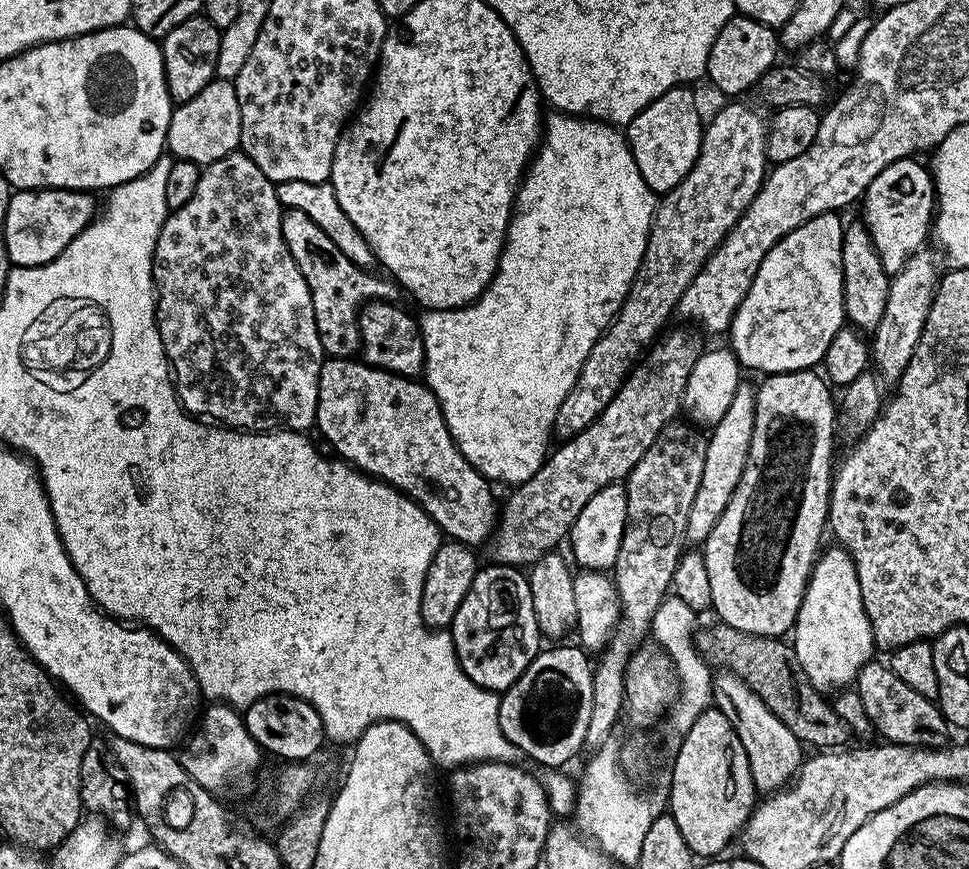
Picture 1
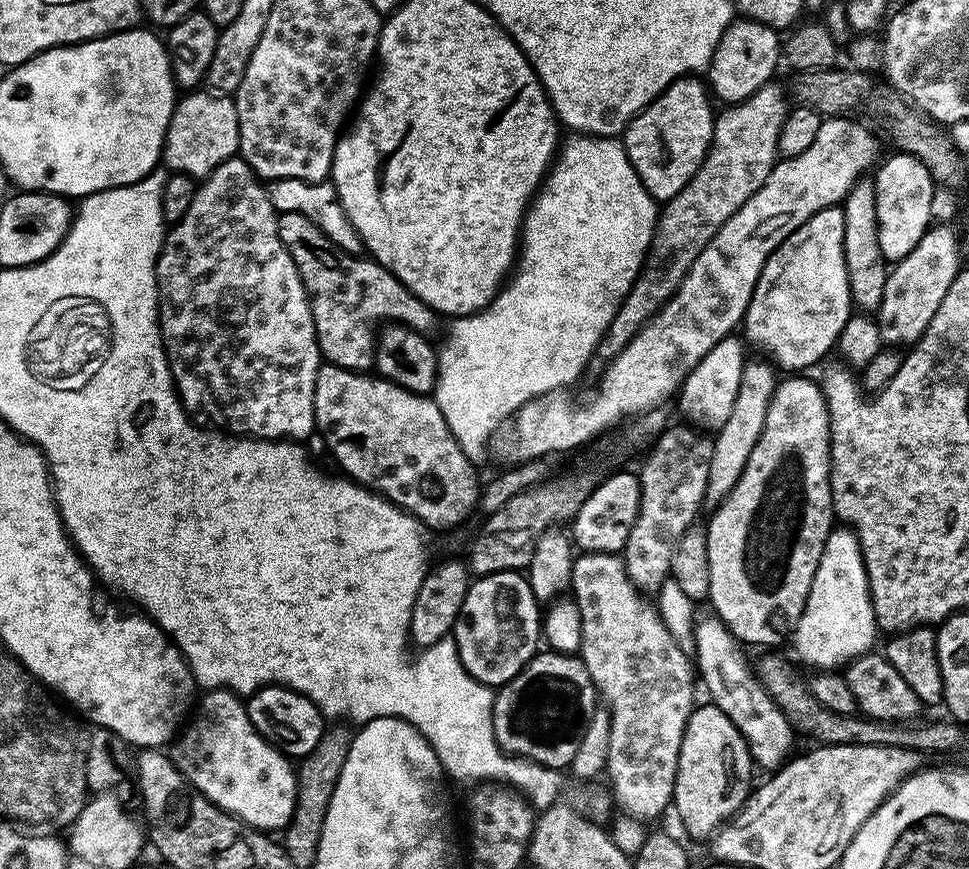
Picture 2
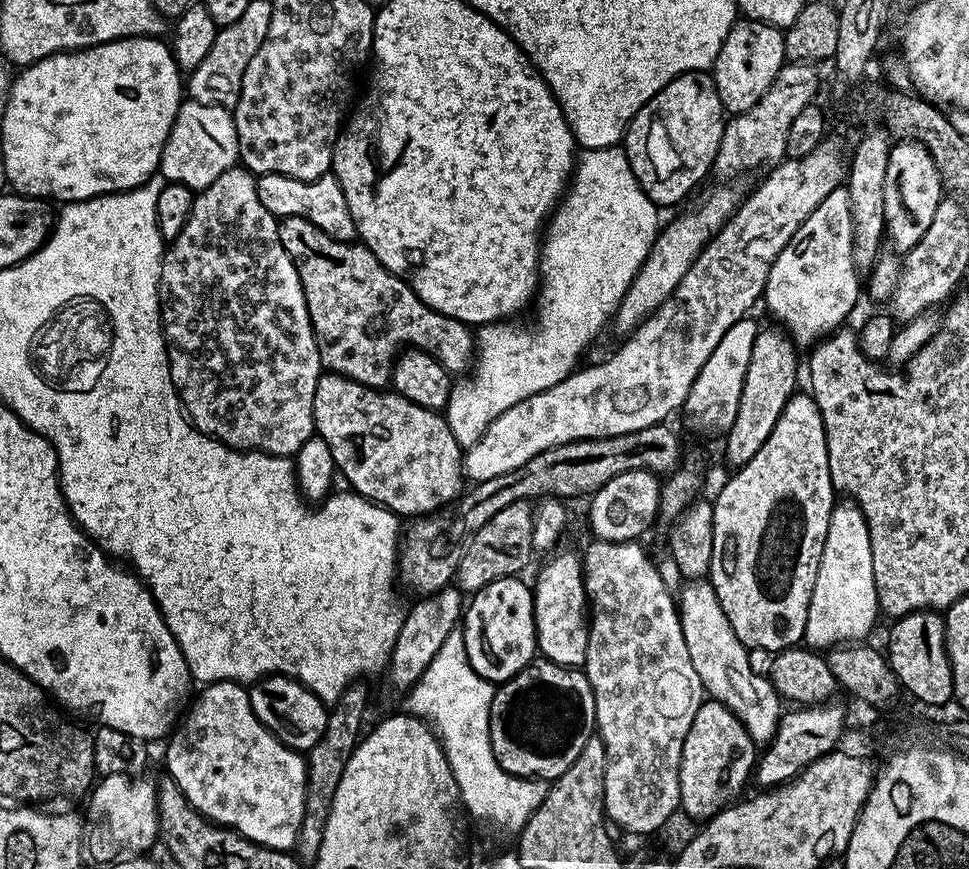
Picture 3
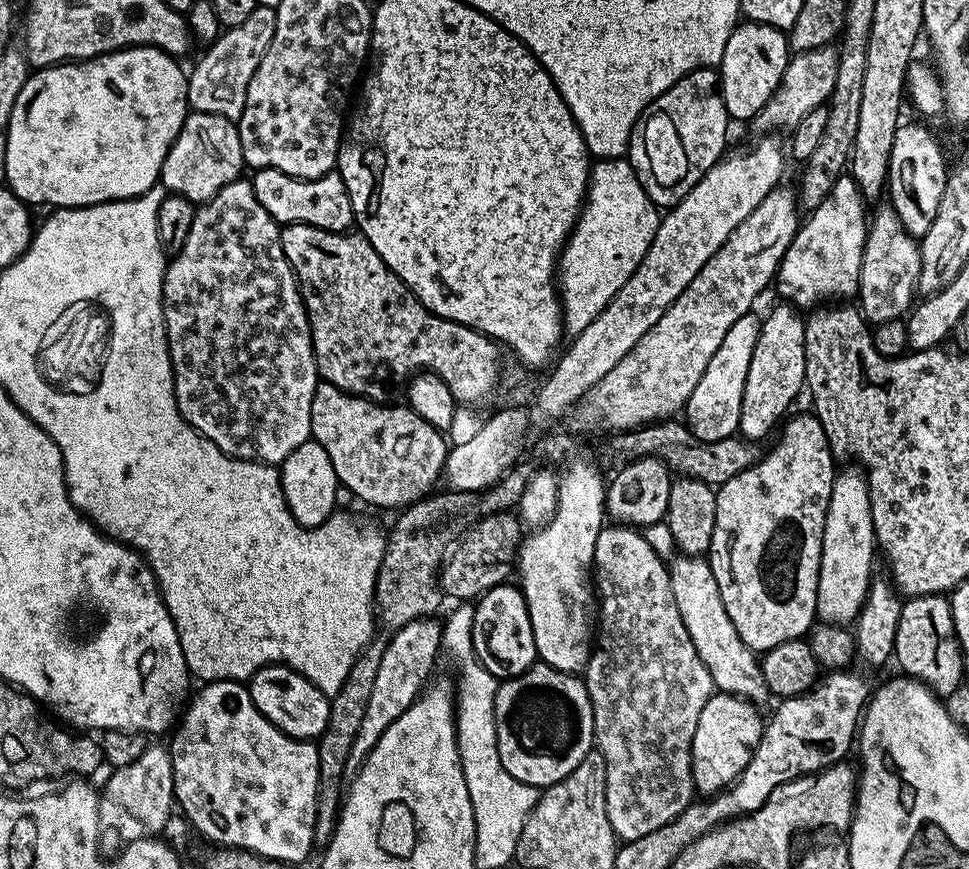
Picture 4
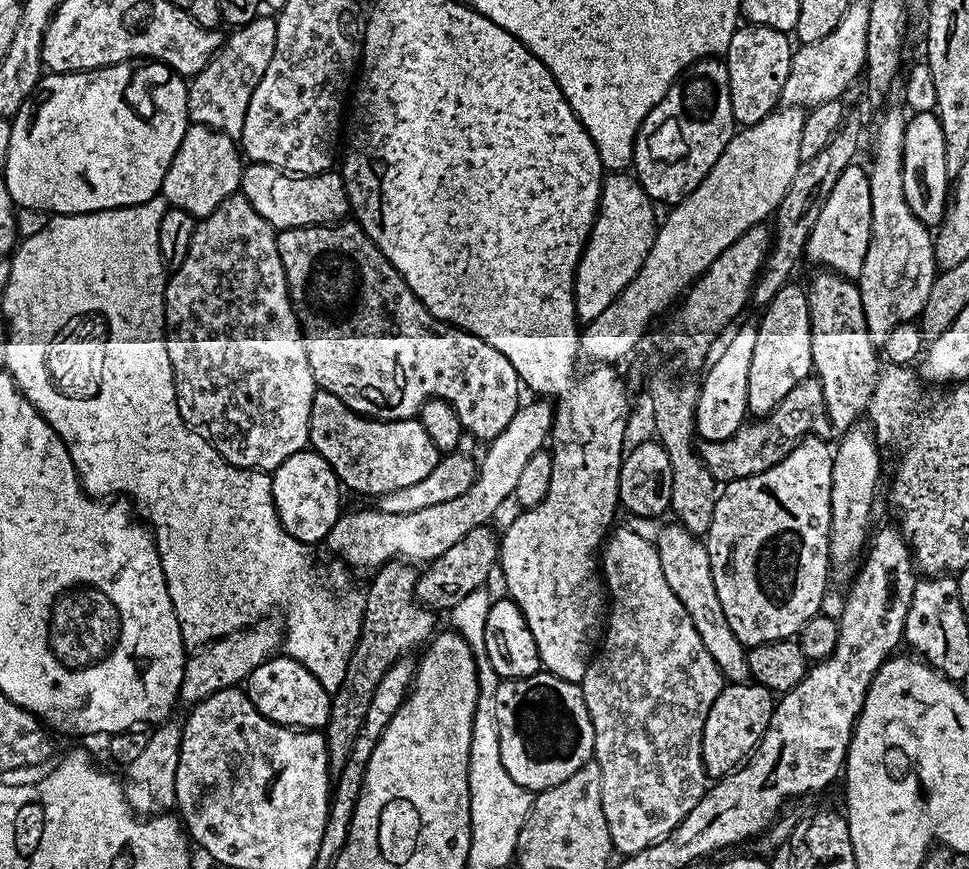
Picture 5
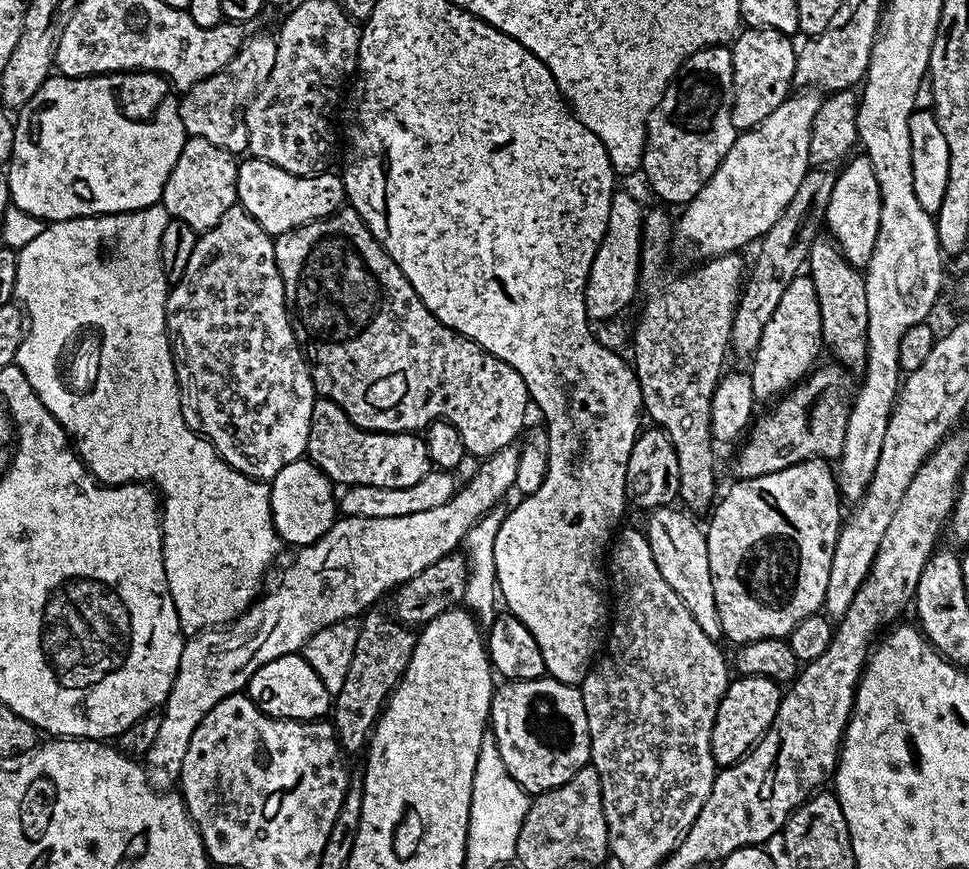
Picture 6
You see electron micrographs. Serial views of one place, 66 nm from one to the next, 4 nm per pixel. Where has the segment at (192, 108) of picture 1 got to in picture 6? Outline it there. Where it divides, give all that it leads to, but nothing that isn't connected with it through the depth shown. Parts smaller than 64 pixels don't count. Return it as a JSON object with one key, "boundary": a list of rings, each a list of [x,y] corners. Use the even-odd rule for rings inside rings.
{"boundary":[[[197,136],[185,139],[182,154],[178,154],[178,162],[174,162],[174,170],[170,170],[160,195],[160,203],[164,205],[169,217],[186,222],[186,226],[198,234],[213,228],[222,214],[226,214],[226,210],[237,203],[237,163],[233,153],[214,146],[214,142],[206,142]]]}

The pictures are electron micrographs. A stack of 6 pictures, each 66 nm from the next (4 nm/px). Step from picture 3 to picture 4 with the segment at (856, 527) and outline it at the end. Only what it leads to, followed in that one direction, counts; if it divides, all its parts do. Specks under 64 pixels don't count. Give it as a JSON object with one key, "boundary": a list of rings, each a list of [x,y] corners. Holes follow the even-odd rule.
{"boundary":[[[848,466],[832,482],[832,493],[822,530],[822,558],[818,574],[816,615],[825,624],[848,626],[855,621],[868,596],[868,585],[874,579],[872,551],[877,551],[874,518],[870,510],[870,494],[865,473]]]}

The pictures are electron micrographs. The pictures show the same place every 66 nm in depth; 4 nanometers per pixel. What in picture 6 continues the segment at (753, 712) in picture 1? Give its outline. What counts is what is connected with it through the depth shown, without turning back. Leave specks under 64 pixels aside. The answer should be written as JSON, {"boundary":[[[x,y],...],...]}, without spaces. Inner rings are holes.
{"boundary":[[[665,506],[651,509],[647,513],[646,535],[650,550],[654,554],[654,562],[658,562],[658,570],[662,570],[662,578],[670,582],[670,590],[674,590],[674,594],[682,598],[686,610],[694,614],[694,622],[702,626],[702,634],[706,634],[711,640],[719,641],[722,633],[717,603],[714,602],[714,586],[710,578],[708,538],[705,529],[701,525],[699,528],[687,511],[684,513],[679,510],[684,511],[676,506]]]}

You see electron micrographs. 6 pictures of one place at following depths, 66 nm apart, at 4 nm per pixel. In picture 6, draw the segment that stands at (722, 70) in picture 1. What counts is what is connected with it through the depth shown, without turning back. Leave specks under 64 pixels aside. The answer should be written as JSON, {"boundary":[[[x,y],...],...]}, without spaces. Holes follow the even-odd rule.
{"boundary":[[[745,27],[731,41],[734,58],[734,74],[732,75],[732,117],[737,130],[757,128],[782,102],[788,99],[793,91],[794,66],[796,65],[797,45],[791,44],[785,33],[773,28]]]}

